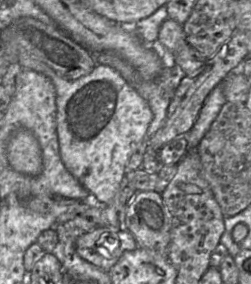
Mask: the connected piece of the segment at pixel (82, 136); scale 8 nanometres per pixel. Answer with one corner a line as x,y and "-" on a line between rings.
25,49
17,54
23,69
50,78
56,89
57,134
60,155
67,170
91,194
93,201
106,207
123,187
127,163
146,137
153,112
145,99
115,68
97,64
86,76
68,80

